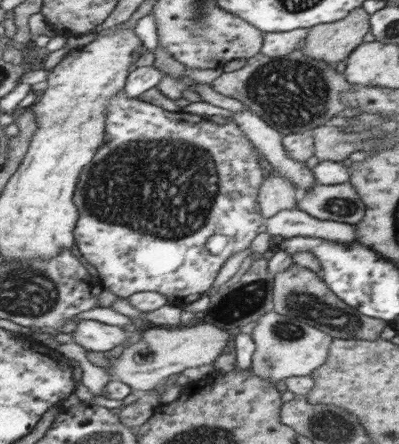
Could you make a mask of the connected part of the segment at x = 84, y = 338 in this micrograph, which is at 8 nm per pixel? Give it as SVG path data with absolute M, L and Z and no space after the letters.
M80 320L78 328L72 333L72 336L74 336L72 342L89 352L110 351L129 340L124 329L98 321Z

